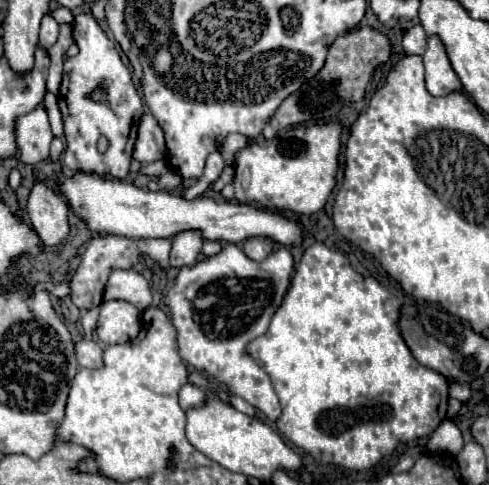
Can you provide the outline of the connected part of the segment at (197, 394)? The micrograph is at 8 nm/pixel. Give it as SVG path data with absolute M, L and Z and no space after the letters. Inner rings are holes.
M185 384L185 386L179 390L179 404L181 404L183 410L187 410L187 408L191 408L191 406L203 404L205 396L207 396L207 394L205 394L201 388L197 388L197 386L193 386L193 384Z

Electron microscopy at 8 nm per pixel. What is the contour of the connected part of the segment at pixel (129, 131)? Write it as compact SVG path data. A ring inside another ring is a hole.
M81 12L75 16L73 38L79 46L79 54L65 60L63 82L59 90L59 108L65 124L63 136L67 142L61 162L71 172L85 170L85 172L95 172L99 176L111 176L123 180L129 174L133 144L137 138L137 126L143 116L143 100L131 80L131 72L127 70L127 66L119 56L117 44L111 38L107 38L107 34L103 32L103 28L99 26L93 14ZM97 82L107 84L107 92L105 88L97 88ZM89 94L93 100L107 98L107 102L95 104L93 100L87 98ZM99 136L105 136L109 140L109 148L105 154L97 152Z

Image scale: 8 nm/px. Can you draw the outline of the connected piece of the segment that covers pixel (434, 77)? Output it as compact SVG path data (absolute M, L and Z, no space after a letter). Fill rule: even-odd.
M439 36L429 38L427 52L423 54L423 64L425 64L425 82L427 90L433 96L445 96L449 92L461 90L459 78L455 70L451 68L451 62L447 58L445 46Z

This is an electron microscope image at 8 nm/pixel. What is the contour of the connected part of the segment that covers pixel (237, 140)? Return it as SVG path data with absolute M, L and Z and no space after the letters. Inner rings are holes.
M231 134L231 136L227 136L227 140L223 142L221 156L225 158L227 164L233 164L235 152L239 152L241 148L245 148L247 144L249 144L249 138L247 138L247 136L243 136L243 134Z

